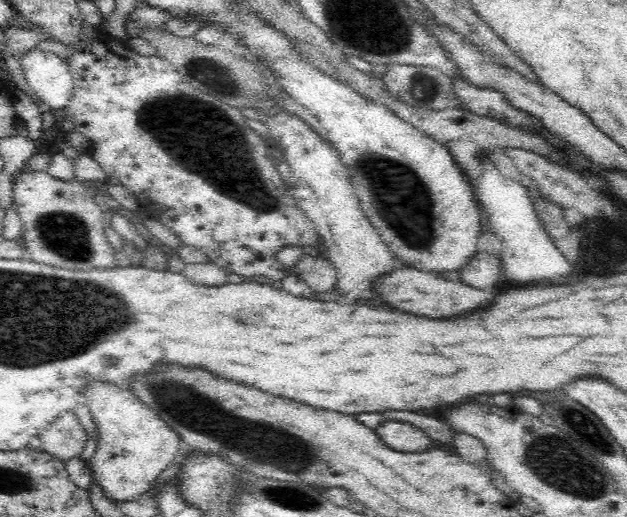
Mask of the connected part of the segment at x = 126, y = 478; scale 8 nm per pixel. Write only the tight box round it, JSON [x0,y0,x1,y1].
[83,381,183,501]

